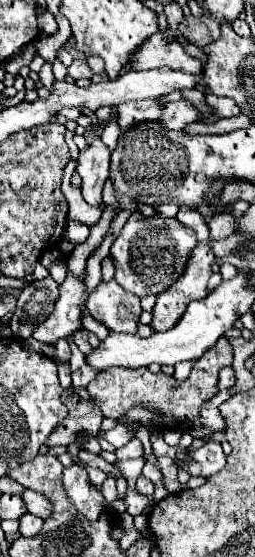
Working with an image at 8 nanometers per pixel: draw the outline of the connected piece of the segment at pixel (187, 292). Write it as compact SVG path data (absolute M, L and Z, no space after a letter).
M198 244L192 252L184 276L174 286L170 286L170 290L158 296L150 322L154 332L166 332L174 328L190 302L206 298L206 284L212 276L212 262L214 254L208 244Z

